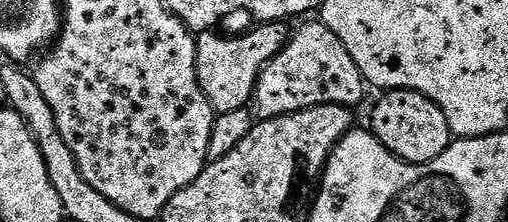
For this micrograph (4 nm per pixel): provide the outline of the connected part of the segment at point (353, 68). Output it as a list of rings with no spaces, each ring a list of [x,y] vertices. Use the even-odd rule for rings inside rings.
[[[313,21],[294,30],[280,53],[262,69],[251,103],[258,120],[274,119],[319,105],[357,109],[365,99],[365,91],[367,84],[359,73],[359,65],[355,65],[351,53],[343,49],[343,41],[321,22]]]

